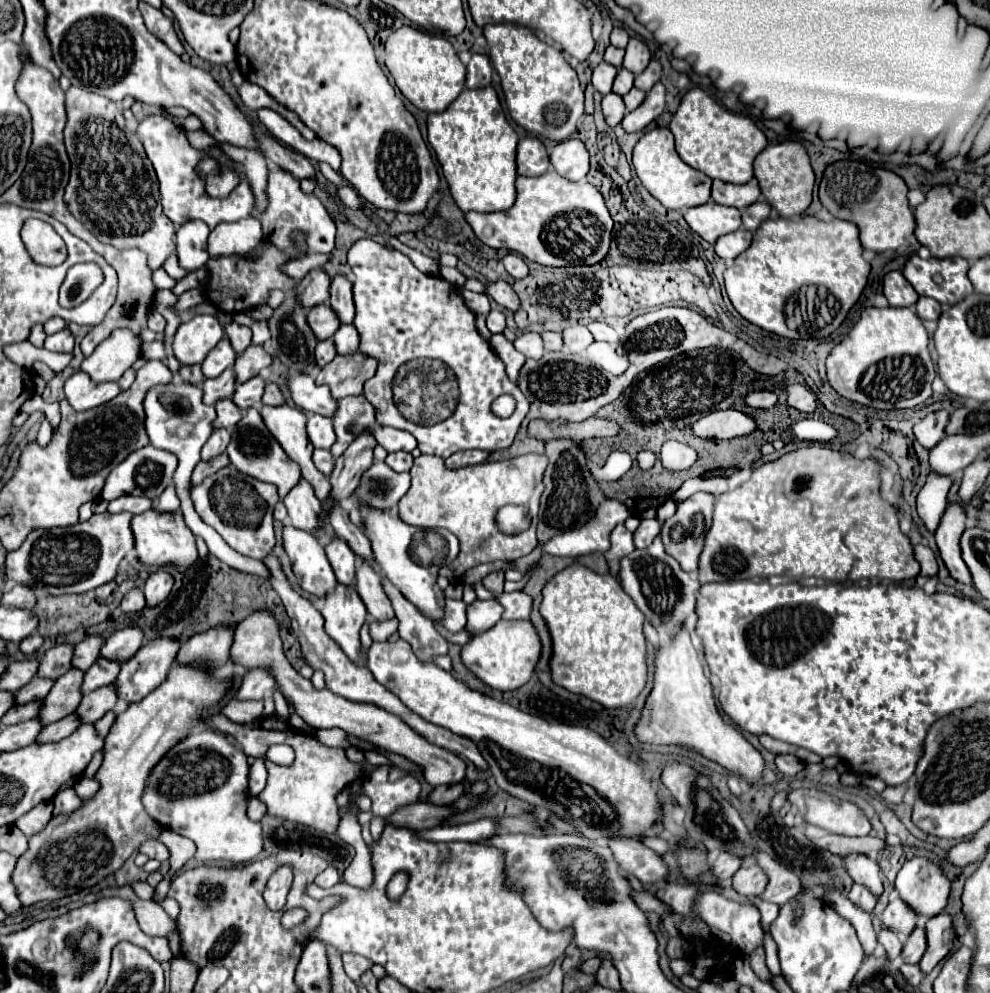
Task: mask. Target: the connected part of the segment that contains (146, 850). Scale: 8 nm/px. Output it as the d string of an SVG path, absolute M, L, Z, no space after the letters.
M148 840L148 842L144 842L144 844L140 846L140 852L146 854L148 858L154 858L154 860L160 860L160 862L164 862L164 860L170 858L170 852L168 852L166 846L164 846L162 842L158 842L158 840Z

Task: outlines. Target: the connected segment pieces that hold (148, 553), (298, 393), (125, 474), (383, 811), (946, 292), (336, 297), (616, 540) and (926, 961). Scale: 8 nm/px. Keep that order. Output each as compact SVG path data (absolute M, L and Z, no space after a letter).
M146 510L132 518L132 532L134 532L134 544L138 552L138 560L148 566L174 566L176 570L188 570L194 560L198 558L194 534L184 524L182 512L158 512L158 510Z
M298 374L296 378L290 378L288 384L290 384L292 398L298 408L316 412L316 414L328 416L328 418L332 418L336 414L338 400L332 398L328 386L318 386L314 382L314 378L310 378L306 374Z
M154 446L140 448L140 450L132 452L124 462L120 462L110 472L110 476L106 478L106 484L102 488L102 498L106 502L110 502L114 498L120 498L120 496L126 496L126 494L134 494L134 496L146 496L146 498L158 500L160 494L166 490L166 486L172 482L174 470L176 470L174 454L170 454L166 450L158 450Z
M380 766L374 774L364 780L364 794L372 798L372 814L392 816L398 808L410 806L420 800L420 782L408 774L396 782L388 782L388 766Z
M914 254L906 260L902 274L920 296L930 296L940 304L956 304L974 290L966 276L968 266L964 258L922 260Z
M338 274L332 278L330 284L330 306L338 314L340 322L352 322L354 320L354 300L352 300L352 282Z
M618 524L612 534L610 534L610 542L612 548L606 554L606 560L610 564L610 572L616 574L618 572L618 560L630 552L634 552L634 540L632 540L632 532L626 530L624 524Z
M942 912L934 918L928 918L926 934L928 934L928 950L920 960L920 966L922 966L924 974L928 974L952 950L954 930L952 930L950 914Z

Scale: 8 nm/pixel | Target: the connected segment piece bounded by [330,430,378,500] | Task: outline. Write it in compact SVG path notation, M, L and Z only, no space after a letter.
M364 430L350 446L348 450L336 460L336 468L332 472L332 496L334 500L342 500L348 498L354 488L360 482L360 476L364 474L364 470L368 470L368 466L374 460L374 448L376 448L376 438L372 436L370 430Z

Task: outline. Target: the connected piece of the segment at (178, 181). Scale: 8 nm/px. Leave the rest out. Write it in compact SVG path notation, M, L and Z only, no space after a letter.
M148 116L140 122L138 130L136 130L148 160L152 162L158 182L160 182L160 196L162 196L162 206L166 216L172 220L174 226L180 226L188 220L200 219L212 226L212 230L220 222L238 222L242 218L248 218L254 206L254 196L250 190L250 184L246 180L246 176L240 176L240 184L230 192L230 196L226 198L210 198L204 190L204 176L198 172L198 162L202 162L202 158L214 158L218 162L220 168L228 168L234 170L234 174L242 174L240 164L236 164L234 160L228 160L226 154L222 154L222 150L218 146L212 148L204 148L204 150L196 150L188 138L186 138L186 130L176 126L170 118L166 116Z

